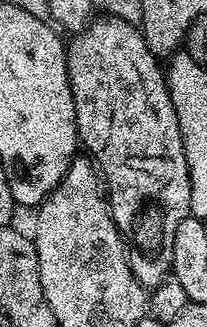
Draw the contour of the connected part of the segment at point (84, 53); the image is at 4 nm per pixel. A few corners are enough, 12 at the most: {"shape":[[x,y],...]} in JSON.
{"shape":[[135,25],[66,46],[79,141],[130,272],[172,273],[190,172]]}

